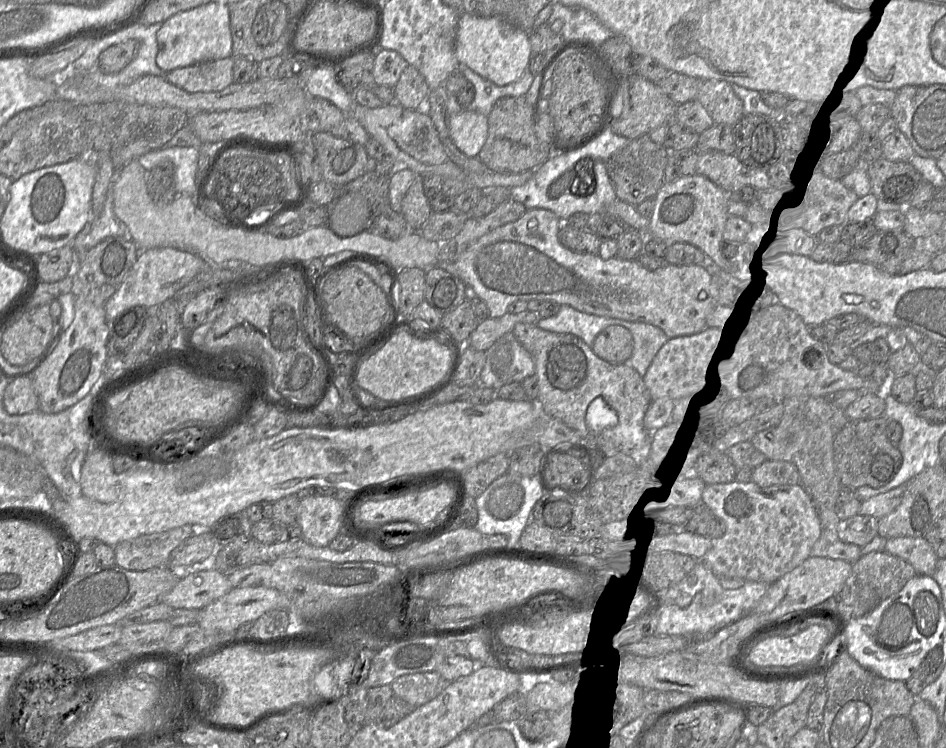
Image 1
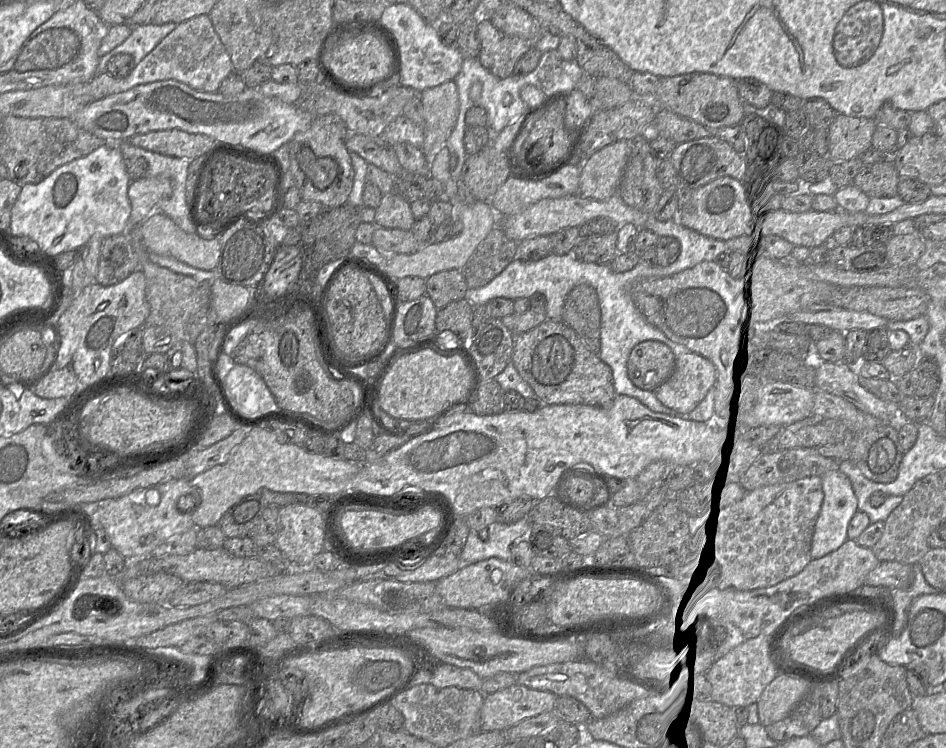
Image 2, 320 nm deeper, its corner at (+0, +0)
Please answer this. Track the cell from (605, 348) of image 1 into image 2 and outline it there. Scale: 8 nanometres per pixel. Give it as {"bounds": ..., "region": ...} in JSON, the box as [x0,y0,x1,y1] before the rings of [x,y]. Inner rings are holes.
{"bounds":[627,340,676,390],"region":[[[646,340],[631,351],[627,372],[632,383],[643,390],[656,390],[672,374],[676,357],[672,349],[658,340]]]}

